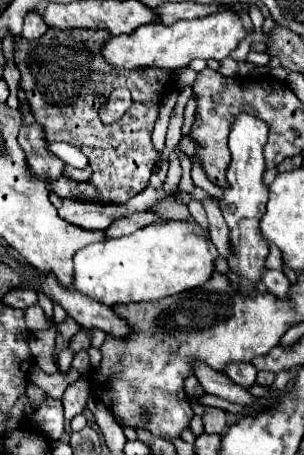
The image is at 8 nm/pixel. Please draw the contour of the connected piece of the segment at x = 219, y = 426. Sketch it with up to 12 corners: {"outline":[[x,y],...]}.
{"outline":[[207,407],[203,415],[205,433],[225,433],[223,409]]}

